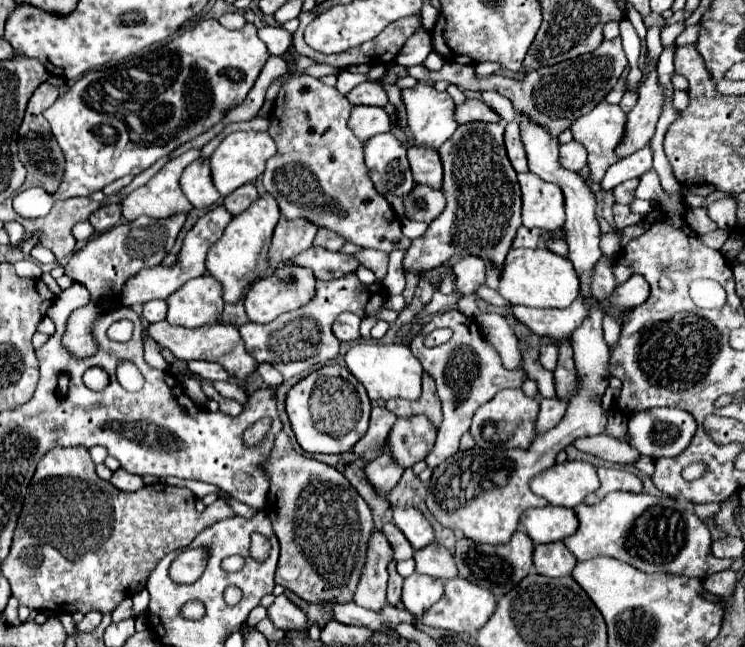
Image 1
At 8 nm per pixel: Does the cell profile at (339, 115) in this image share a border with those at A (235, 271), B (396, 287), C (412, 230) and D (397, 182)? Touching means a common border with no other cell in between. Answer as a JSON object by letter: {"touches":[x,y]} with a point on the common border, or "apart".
{"A":{"touches":[275,200]},"B":{"touches":[397,249]},"C":{"touches":[402,231]},"D":{"touches":[368,171]}}

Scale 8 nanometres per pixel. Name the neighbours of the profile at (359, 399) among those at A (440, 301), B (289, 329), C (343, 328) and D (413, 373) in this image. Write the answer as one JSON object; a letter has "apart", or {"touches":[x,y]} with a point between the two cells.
{"A":"apart","B":{"touches":[323,365]},"C":"apart","D":{"touches":[358,381]}}

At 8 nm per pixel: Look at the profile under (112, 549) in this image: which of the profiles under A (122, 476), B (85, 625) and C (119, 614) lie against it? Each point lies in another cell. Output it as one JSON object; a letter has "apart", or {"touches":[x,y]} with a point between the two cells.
{"A":{"touches":[124,490]},"B":{"touches":[94,610]},"C":{"touches":[120,602]}}

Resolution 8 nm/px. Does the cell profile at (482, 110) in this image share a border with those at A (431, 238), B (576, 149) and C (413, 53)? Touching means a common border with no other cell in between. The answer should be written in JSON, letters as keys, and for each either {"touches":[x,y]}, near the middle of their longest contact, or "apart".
{"A":{"touches":[480,120]},"B":"apart","C":"apart"}

